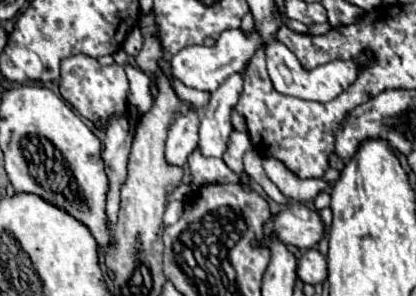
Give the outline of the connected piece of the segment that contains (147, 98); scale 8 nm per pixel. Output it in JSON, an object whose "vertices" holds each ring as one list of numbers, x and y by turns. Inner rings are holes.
{"vertices":[[132,64,126,66,126,76,130,82,130,106,134,106,138,114,144,114,144,110,150,110,152,106,150,78,136,70]]}

